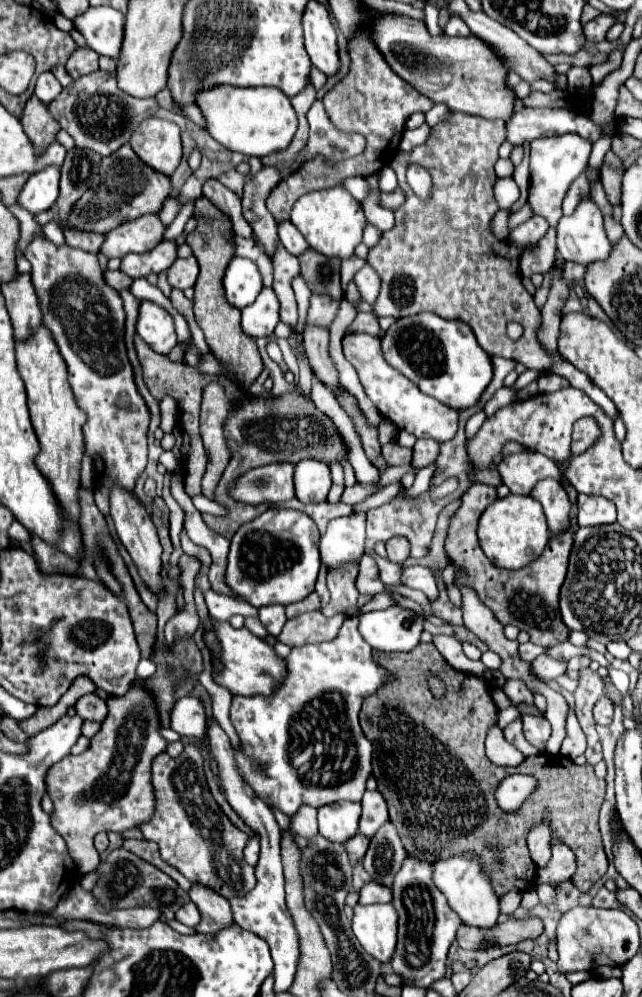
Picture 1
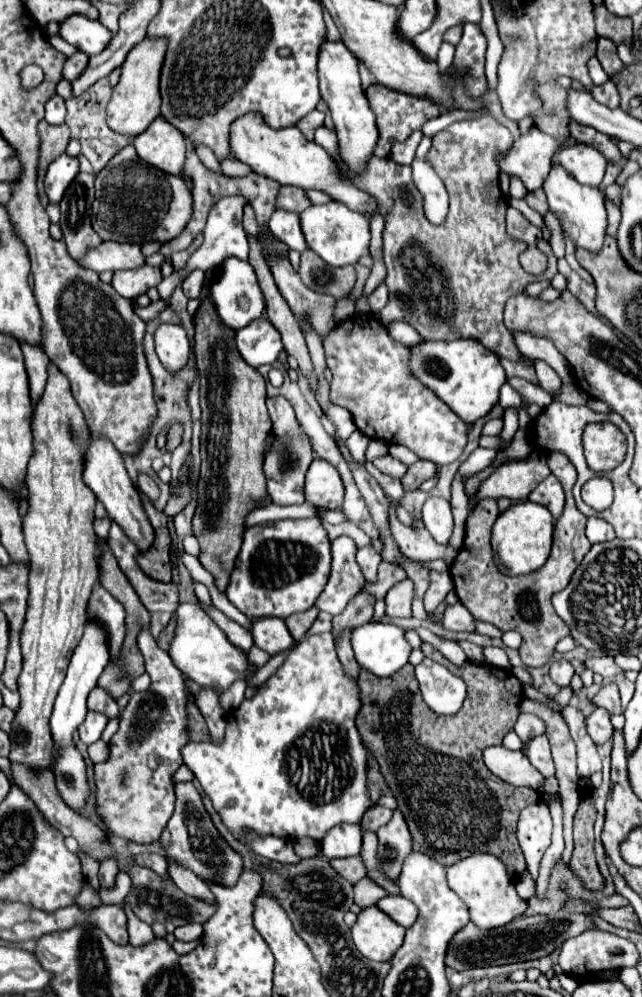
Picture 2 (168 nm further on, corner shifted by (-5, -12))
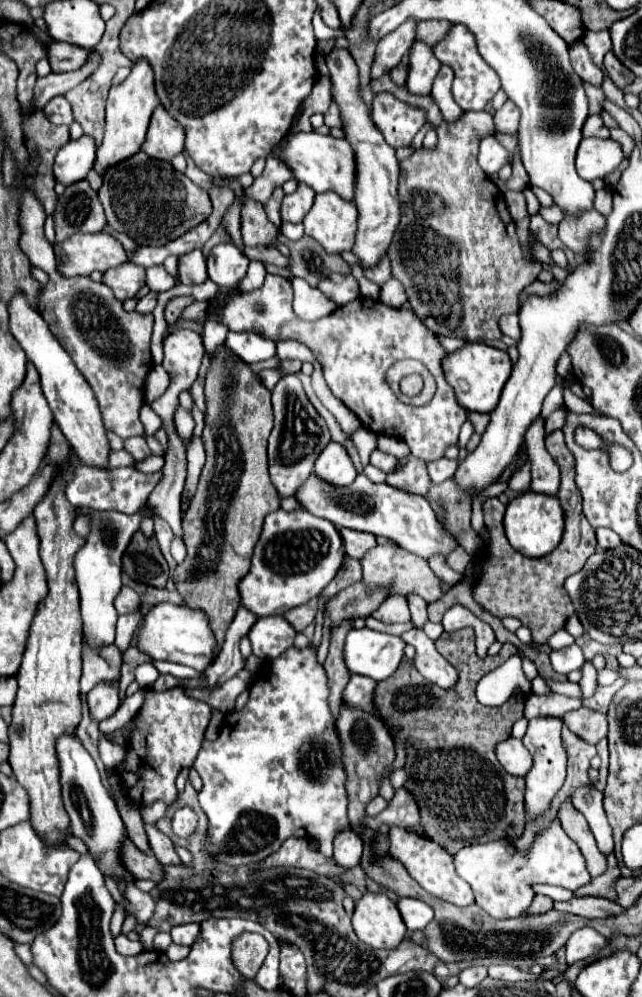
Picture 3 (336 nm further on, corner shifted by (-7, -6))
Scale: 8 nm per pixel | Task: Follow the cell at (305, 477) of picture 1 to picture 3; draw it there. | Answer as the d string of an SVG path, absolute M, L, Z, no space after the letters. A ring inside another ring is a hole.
M329 442L315 462L315 476L331 482L331 486L349 486L357 472L345 448L337 442Z

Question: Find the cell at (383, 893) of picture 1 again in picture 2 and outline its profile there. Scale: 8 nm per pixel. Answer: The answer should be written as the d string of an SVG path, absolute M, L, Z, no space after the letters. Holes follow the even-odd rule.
M385 896L379 900L377 906L403 928L411 928L417 920L417 906L403 896Z

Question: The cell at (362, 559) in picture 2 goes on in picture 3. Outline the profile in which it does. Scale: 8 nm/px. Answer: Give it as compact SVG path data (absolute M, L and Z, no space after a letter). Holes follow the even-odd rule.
M341 528L341 538L345 542L345 550L347 556L355 558L355 560L363 560L363 554L367 554L367 550L375 548L377 540L373 534L363 534L357 530L349 530L349 528Z

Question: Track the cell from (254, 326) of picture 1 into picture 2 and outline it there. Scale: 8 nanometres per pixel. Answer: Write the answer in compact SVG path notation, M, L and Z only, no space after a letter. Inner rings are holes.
M257 318L249 322L245 328L235 332L235 344L245 362L253 368L259 368L263 364L273 364L283 350L281 336L263 318Z

